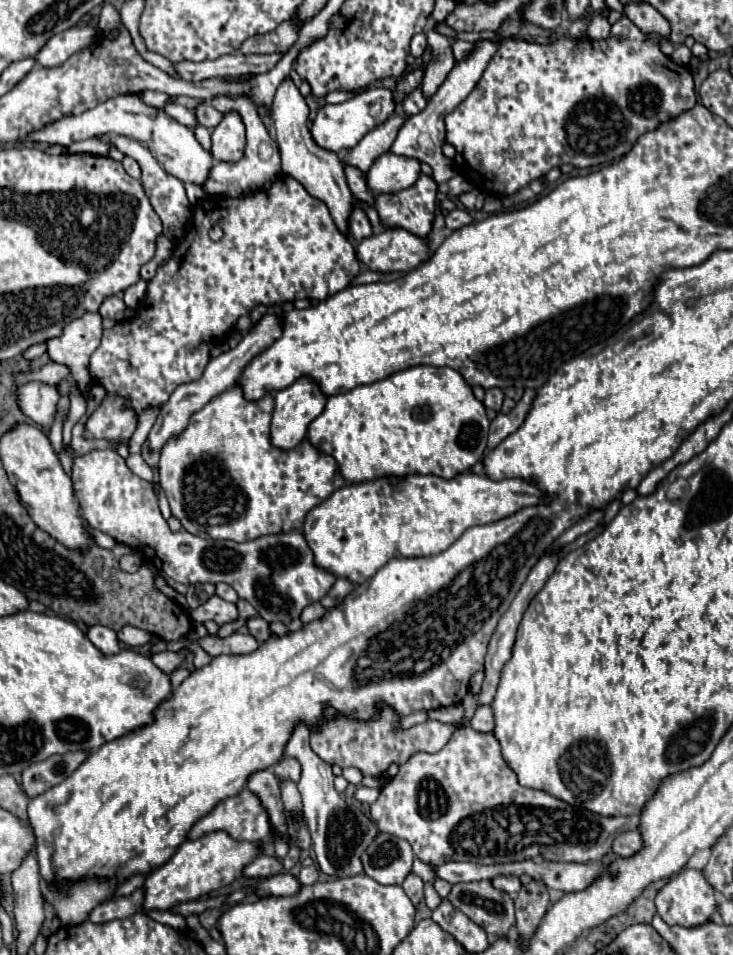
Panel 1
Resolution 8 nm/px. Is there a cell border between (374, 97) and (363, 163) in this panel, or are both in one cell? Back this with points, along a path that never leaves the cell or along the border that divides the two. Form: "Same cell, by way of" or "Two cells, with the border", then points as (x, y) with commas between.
Two cells, with the border (342, 154), (345, 150), (355, 147), (366, 133), (385, 123), (388, 117), (397, 110)

